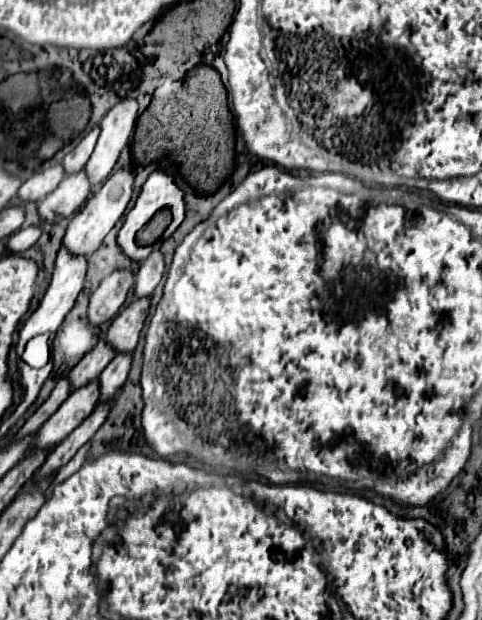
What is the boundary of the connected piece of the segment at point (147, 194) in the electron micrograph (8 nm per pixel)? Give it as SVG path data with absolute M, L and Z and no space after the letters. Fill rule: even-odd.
M157 167L157 169L149 175L149 179L145 181L145 185L143 185L143 189L141 189L141 195L137 197L133 209L127 213L125 223L123 223L123 227L121 227L121 231L119 231L119 245L121 245L121 249L125 249L125 255L127 255L127 257L131 257L131 259L135 259L135 261L141 263L145 257L149 257L151 251L155 251L153 245L149 245L149 247L137 245L135 237L137 237L137 231L139 231L145 223L149 223L149 219L151 219L151 217L155 215L155 211L159 211L161 207L171 207L171 213L173 213L173 221L171 221L171 225L169 225L169 227L165 229L165 233L163 233L163 239L167 239L167 237L181 225L181 221L183 221L183 217L185 217L185 193L183 193L183 189L175 183L175 175L173 175L173 173L169 173L169 171L161 169L161 167Z

